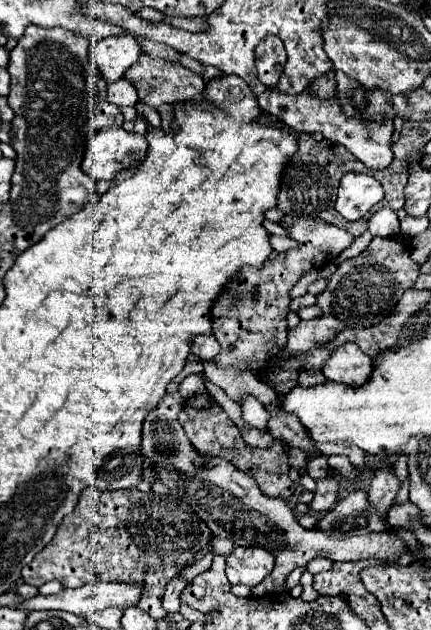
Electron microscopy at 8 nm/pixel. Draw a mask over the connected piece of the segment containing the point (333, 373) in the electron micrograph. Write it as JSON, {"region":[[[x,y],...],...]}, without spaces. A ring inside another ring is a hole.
{"region":[[[342,345],[326,361],[322,373],[328,381],[344,383],[348,387],[360,387],[372,373],[372,359],[358,349],[358,345]]]}

